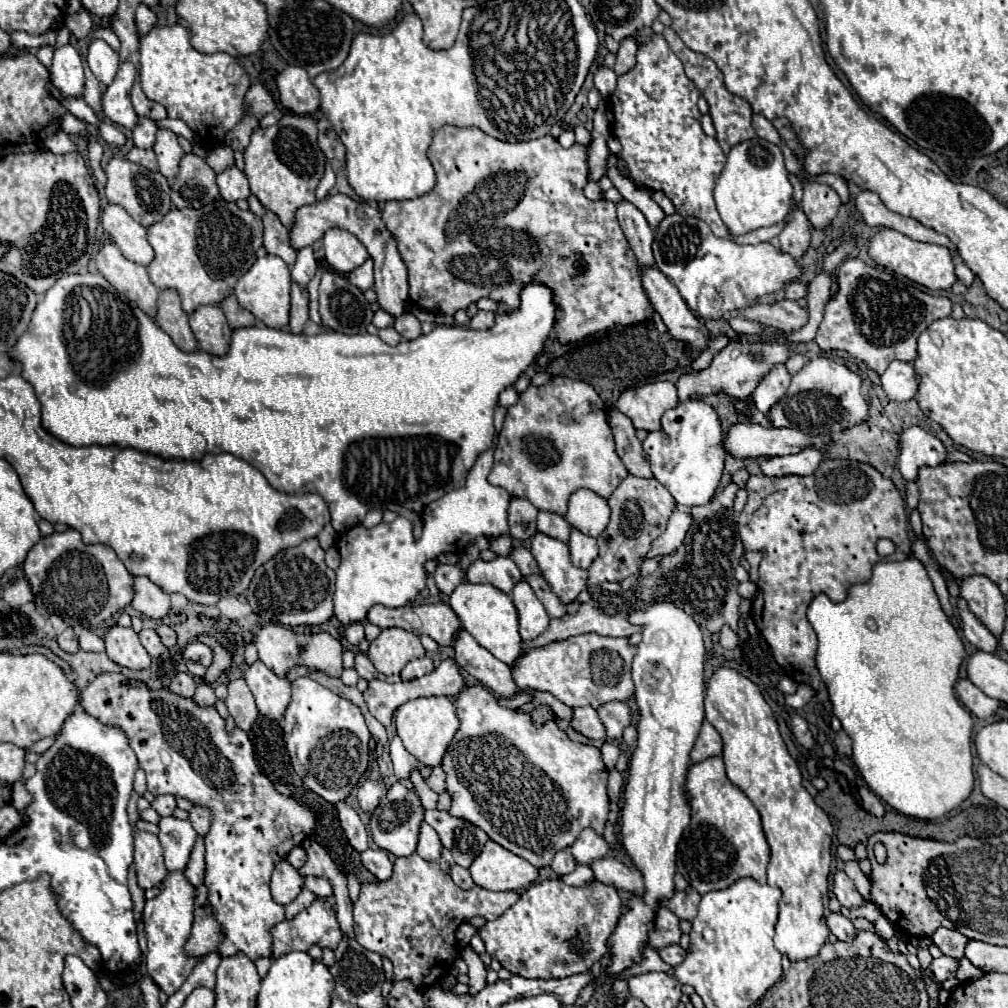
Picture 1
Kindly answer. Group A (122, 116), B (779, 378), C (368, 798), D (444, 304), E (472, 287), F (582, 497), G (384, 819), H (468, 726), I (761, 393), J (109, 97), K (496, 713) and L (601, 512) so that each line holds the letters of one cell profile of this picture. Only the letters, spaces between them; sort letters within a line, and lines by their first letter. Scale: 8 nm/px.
A J
B I
C
D E
F L
G
H K

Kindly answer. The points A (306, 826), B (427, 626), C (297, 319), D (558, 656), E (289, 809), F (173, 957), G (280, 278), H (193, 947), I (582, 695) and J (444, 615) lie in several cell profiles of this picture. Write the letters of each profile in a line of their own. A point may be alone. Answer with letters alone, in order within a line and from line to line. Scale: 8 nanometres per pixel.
A E
B J
C
D I
F
G
H

